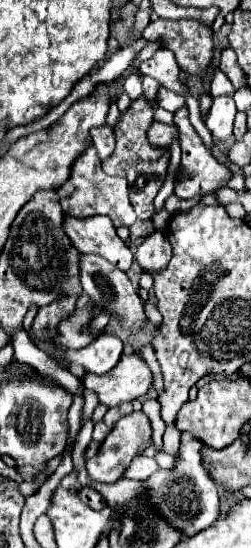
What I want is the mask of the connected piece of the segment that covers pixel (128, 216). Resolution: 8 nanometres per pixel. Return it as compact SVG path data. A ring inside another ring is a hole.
M91 145L87 151L83 151L83 155L79 155L79 159L75 159L71 169L71 179L63 187L59 187L57 193L61 199L63 211L79 219L91 217L91 215L107 215L111 217L115 227L131 227L137 219L127 197L127 179L109 177L107 173L103 173L101 159L97 155L95 145Z

